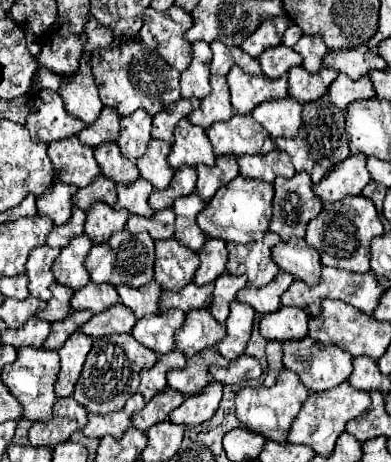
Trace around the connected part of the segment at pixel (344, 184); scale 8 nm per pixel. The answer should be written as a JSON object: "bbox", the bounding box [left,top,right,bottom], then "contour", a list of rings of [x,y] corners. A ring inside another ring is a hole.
{"bbox":[314,154,370,202],"contour":[[[354,154],[328,172],[314,190],[322,202],[338,202],[346,196],[358,196],[368,182],[370,174],[366,170],[366,156]]]}

